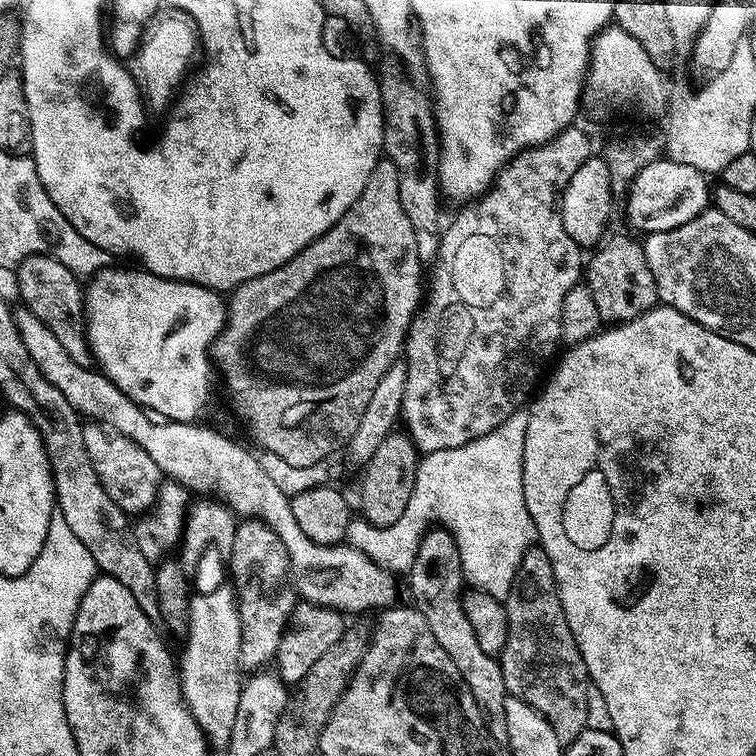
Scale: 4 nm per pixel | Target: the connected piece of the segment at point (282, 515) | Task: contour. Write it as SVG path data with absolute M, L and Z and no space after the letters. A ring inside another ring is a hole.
M17 307L14 315L22 342L26 342L30 358L34 358L34 366L42 370L53 386L62 390L66 402L70 402L76 413L138 442L138 446L154 458L158 470L167 479L176 480L193 493L200 492L196 494L215 494L237 517L266 522L266 526L270 526L286 546L292 563L294 587L301 601L335 608L342 614L368 612L371 608L383 610L395 601L392 599L396 596L397 577L378 561L371 560L367 552L360 552L347 542L315 544L306 538L294 519L290 497L278 490L266 470L262 470L255 451L252 453L250 449L243 448L238 441L223 436L216 428L207 428L204 422L183 424L177 420L154 418L151 411L122 394L122 390L118 390L118 386L114 386L103 372L95 367L78 366L78 362L62 350L58 338L54 338L42 318L35 316L29 308Z

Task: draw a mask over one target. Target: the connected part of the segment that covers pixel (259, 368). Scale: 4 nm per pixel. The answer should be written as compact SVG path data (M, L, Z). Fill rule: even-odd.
M381 158L374 170L370 170L370 178L358 194L358 198L342 214L342 218L330 230L326 230L317 240L310 242L301 252L294 254L280 267L270 270L270 274L262 274L258 278L250 278L233 288L226 300L226 319L224 329L212 343L210 353L218 376L224 379L228 387L228 396L236 407L236 412L248 423L252 436L261 445L261 449L278 454L278 458L286 458L290 466L314 466L323 464L336 451L343 449L351 440L354 430L358 430L358 422L362 422L362 414L366 414L366 402L370 402L370 394L374 394L378 382L382 382L382 374L397 363L401 355L408 328L416 316L416 309L422 304L422 280L420 284L420 248L416 245L417 225L406 218L406 210L402 210L402 202L398 198L398 170L394 162Z

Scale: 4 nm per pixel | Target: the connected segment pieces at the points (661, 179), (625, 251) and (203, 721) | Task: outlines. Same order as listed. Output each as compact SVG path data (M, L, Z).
M661 158L650 162L632 179L628 187L628 220L640 234L674 230L674 226L682 226L698 214L702 214L710 204L710 183L705 173L694 170L694 166L686 166L682 162L674 162Z
M614 232L605 235L602 243L593 251L597 252L593 254L592 261L586 264L586 285L598 306L598 314L608 326L625 324L658 304L654 274L650 274L643 243L635 235L632 237L624 232Z
M221 582L218 590L210 590L210 594L196 592L193 595L189 626L182 641L184 653L178 656L178 675L184 705L198 722L207 743L213 749L227 749L242 687L242 618L238 614L236 590L231 583Z

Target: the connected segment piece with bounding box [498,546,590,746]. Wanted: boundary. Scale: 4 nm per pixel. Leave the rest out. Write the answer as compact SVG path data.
M529 548L518 566L508 597L502 603L506 610L508 633L506 646L500 651L498 659L508 695L517 696L522 702L534 706L534 710L541 712L546 722L550 722L554 734L558 734L561 745L570 745L587 728L587 688L590 681L586 662L582 662L582 654L574 642L574 634L562 610L554 578L554 566L550 566L550 558L546 558L543 548Z

